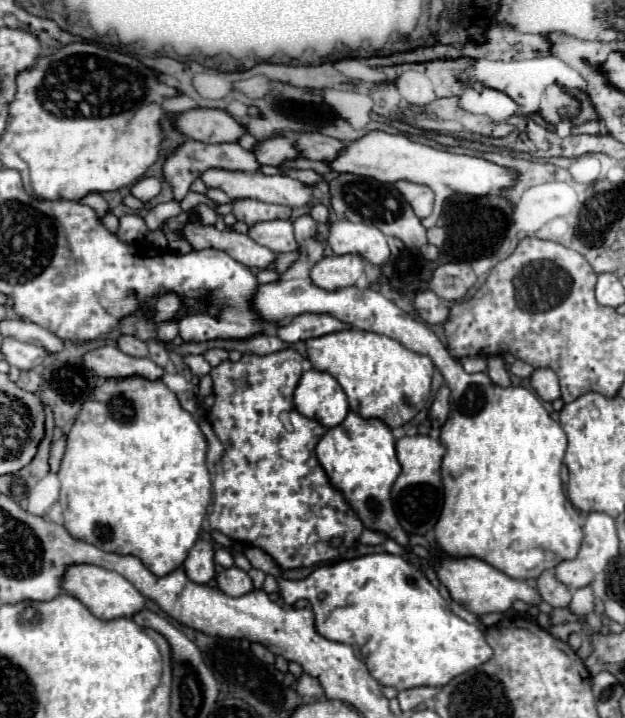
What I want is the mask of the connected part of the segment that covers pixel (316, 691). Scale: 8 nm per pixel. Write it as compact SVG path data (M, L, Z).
M302 674L300 680L298 680L298 686L296 686L298 694L302 696L310 696L310 698L324 698L324 690L320 686L320 682L308 674Z

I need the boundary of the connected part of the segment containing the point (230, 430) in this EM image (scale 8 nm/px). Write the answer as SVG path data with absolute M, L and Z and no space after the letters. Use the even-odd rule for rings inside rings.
M286 348L268 356L244 354L238 362L226 360L210 370L216 402L206 416L224 446L220 462L214 464L214 502L208 514L210 528L244 544L262 548L284 570L314 566L320 562L334 562L362 534L362 522L344 502L342 494L330 486L322 466L316 460L314 448L324 436L326 428L316 420L300 416L294 408L294 391L303 373L303 361L304 358L296 350ZM282 410L286 410L288 414L288 424L284 424L280 418ZM334 536L342 538L340 550L330 548L328 544Z

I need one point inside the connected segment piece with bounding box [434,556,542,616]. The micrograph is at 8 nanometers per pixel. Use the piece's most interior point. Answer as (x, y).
(480, 588)

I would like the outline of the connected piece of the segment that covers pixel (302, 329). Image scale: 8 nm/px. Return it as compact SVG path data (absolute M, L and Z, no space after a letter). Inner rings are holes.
M300 314L292 318L288 324L280 326L276 334L280 340L292 344L300 340L326 336L332 332L342 332L342 330L350 330L350 326L330 314Z

